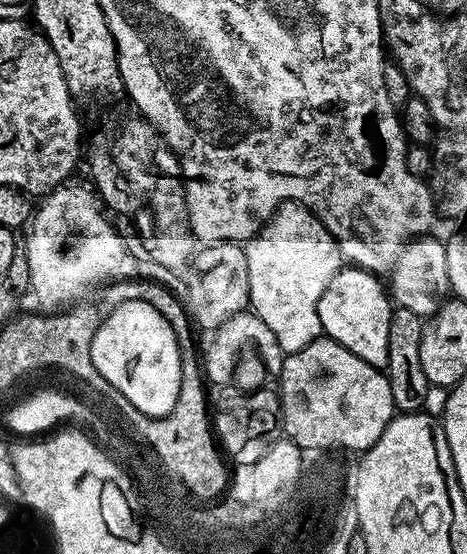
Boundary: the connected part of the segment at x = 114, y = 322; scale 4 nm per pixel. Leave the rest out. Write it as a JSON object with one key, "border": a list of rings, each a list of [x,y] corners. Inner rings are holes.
{"border":[[[123,302],[102,319],[91,342],[91,362],[143,414],[165,416],[175,406],[175,398],[179,398],[181,355],[177,335],[169,320],[147,302]]]}

